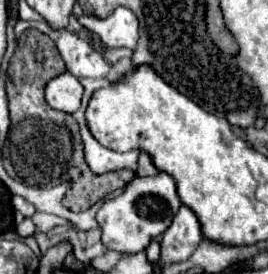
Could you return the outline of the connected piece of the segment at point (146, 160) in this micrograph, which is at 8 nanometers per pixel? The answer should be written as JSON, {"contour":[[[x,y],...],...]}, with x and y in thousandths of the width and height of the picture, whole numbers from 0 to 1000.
{"contour":[[[522,558],[507,631],[515,631],[522,646],[545,646],[545,639],[582,639],[582,631],[590,631],[590,617],[567,602],[567,588],[560,588],[560,573],[552,573],[545,558]]]}

